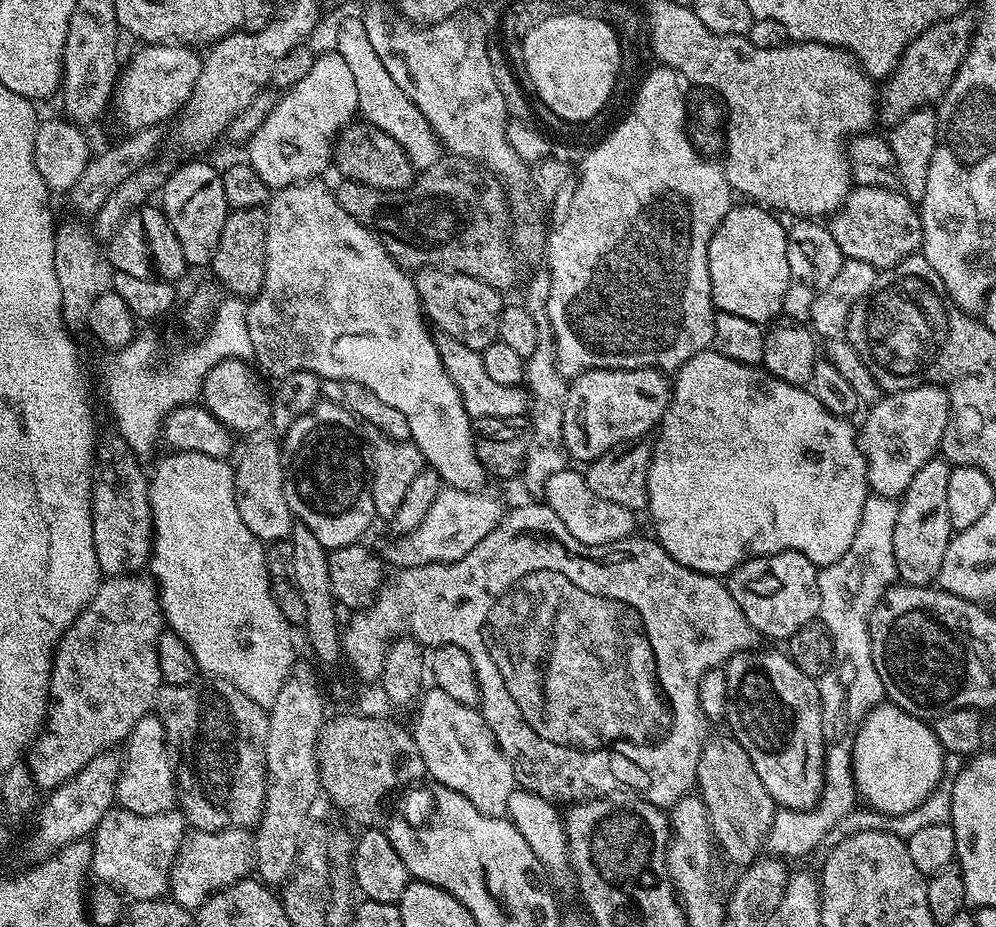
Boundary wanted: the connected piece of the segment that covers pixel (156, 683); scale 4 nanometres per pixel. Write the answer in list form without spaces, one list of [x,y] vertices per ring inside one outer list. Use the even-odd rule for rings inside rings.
[[[144,574],[101,579],[91,602],[68,627],[56,646],[56,655],[52,658],[48,718],[26,756],[32,783],[37,789],[55,790],[60,784],[74,778],[74,774],[78,774],[78,770],[82,770],[86,762],[90,762],[98,754],[115,749],[119,740],[120,743],[127,741],[138,718],[153,711],[156,696],[162,687],[158,666],[158,642],[165,630],[166,621],[164,611],[160,608],[160,593],[155,580]]]

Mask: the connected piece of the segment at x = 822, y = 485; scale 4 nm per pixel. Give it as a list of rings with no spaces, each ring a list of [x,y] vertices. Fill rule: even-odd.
[[[714,350],[694,354],[694,358],[690,358],[690,362],[686,362],[675,373],[674,383],[672,384],[672,400],[668,403],[666,414],[659,422],[658,433],[660,432],[660,437],[654,440],[652,461],[648,467],[648,507],[646,512],[647,515],[652,515],[652,528],[656,531],[656,533],[654,533],[656,543],[664,547],[666,554],[670,554],[670,558],[674,558],[674,562],[678,562],[682,566],[686,566],[695,572],[704,572],[708,576],[718,576],[721,578],[727,577],[729,574],[735,572],[741,564],[745,564],[745,562],[752,559],[754,556],[772,556],[776,552],[801,552],[806,558],[810,558],[812,564],[817,566],[838,562],[838,558],[842,558],[842,554],[846,554],[846,550],[850,550],[850,542],[854,542],[854,534],[858,530],[860,519],[862,518],[862,506],[866,502],[868,495],[870,495],[868,486],[868,463],[860,449],[857,429],[854,427],[854,424],[852,428],[852,423],[853,421],[851,419],[830,414],[830,410],[826,410],[826,406],[822,406],[822,402],[818,402],[818,398],[814,398],[814,394],[808,388],[790,386],[790,382],[782,382],[778,378],[774,378],[770,373],[765,372],[763,367],[734,362]]]

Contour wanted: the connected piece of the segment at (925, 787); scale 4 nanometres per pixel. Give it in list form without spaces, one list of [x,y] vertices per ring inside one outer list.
[[[885,702],[879,704],[860,724],[852,747],[852,780],[856,784],[857,793],[868,799],[869,809],[873,809],[885,817],[905,815],[919,807],[928,796],[940,787],[944,777],[945,750],[934,734],[932,724],[903,712],[897,704]]]

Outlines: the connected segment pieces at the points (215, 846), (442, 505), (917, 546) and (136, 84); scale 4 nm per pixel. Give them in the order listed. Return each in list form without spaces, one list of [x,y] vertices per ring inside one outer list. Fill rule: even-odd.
[[[223,828],[221,832],[193,831],[190,838],[185,839],[184,847],[176,856],[176,864],[172,868],[172,877],[168,880],[170,898],[178,906],[189,910],[198,910],[208,901],[213,892],[223,892],[232,884],[245,879],[254,868],[254,836],[248,828]]]
[[[445,487],[434,498],[434,506],[430,506],[426,518],[422,518],[422,526],[412,532],[397,535],[385,546],[382,556],[393,569],[417,568],[427,564],[449,564],[474,550],[490,530],[500,525],[506,515],[506,507],[488,490],[467,492],[461,488]]]
[[[933,458],[914,474],[914,482],[899,497],[898,523],[894,526],[896,575],[903,583],[928,586],[939,577],[946,546],[954,535],[950,510],[946,507],[946,485],[953,465],[943,458]]]
[[[149,44],[141,47],[141,52],[130,64],[125,63],[118,77],[114,93],[114,112],[128,130],[154,128],[163,125],[163,120],[171,121],[184,107],[194,90],[194,82],[198,82],[198,74],[204,65],[201,53],[187,44]]]

